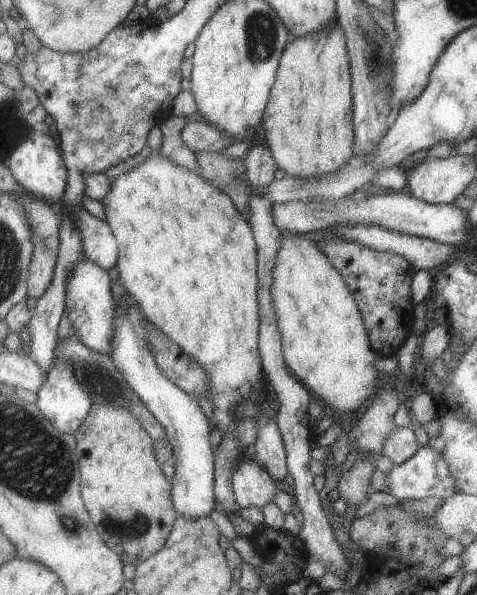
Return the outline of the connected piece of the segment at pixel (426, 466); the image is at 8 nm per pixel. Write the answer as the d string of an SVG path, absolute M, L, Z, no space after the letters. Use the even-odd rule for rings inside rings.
M422 446L404 464L392 466L392 470L386 472L386 492L390 496L394 496L398 502L404 502L404 500L426 500L426 498L450 500L456 494L456 482L450 476L448 464L442 460L442 454L434 452L428 446Z

